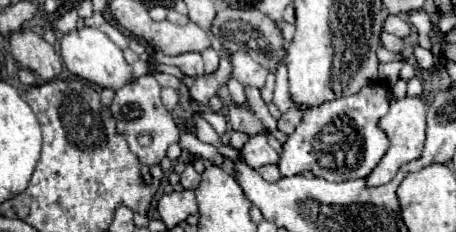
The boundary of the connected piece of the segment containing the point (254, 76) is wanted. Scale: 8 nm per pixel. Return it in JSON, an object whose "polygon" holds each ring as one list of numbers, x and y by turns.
{"polygon":[[246,52,232,54,232,64,234,64,232,76,242,86,254,86,254,88,262,88,264,86,268,70,264,70,260,64,256,64]]}

